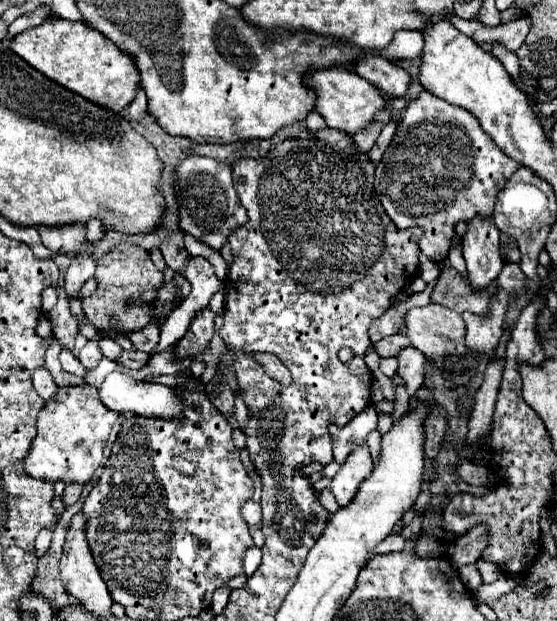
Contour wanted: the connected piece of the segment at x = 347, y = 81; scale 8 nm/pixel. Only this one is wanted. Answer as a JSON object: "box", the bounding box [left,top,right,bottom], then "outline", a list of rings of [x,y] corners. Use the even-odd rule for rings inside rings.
{"box":[303,67,385,135],"outline":[[[331,67],[331,69],[319,69],[309,71],[303,77],[303,83],[315,91],[315,111],[325,119],[327,127],[345,131],[349,135],[355,135],[359,129],[367,127],[373,121],[373,115],[377,109],[385,107],[385,99],[379,93],[375,85],[371,85],[367,79],[359,77],[353,71]]]}

